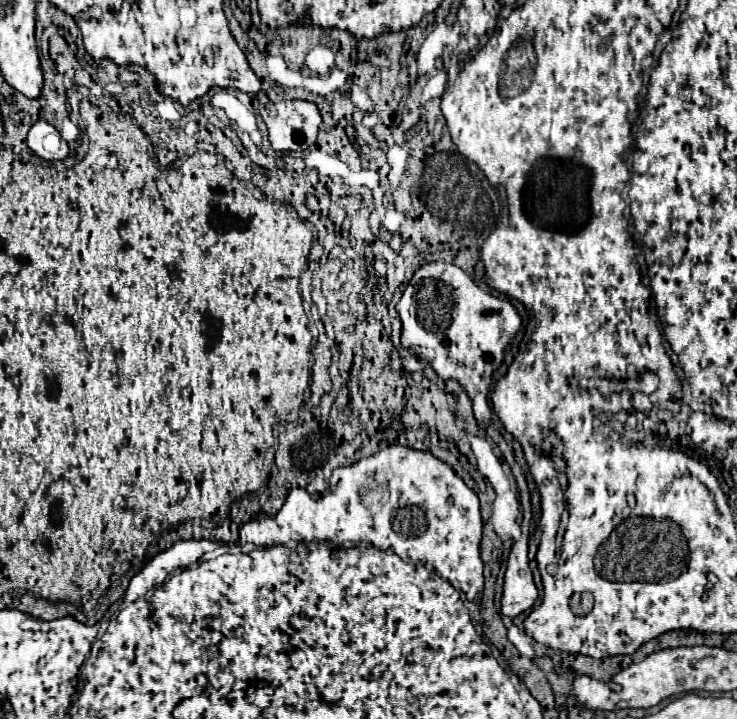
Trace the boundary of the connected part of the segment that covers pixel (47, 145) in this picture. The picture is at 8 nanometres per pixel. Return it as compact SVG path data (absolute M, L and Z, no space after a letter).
M43 120L35 122L35 126L29 130L27 142L31 144L31 150L43 160L61 160L69 154L67 142L61 138L59 130Z

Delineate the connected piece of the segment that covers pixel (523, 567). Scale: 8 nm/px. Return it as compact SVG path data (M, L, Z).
M501 442L501 452L507 460L507 464L511 466L513 470L513 476L517 480L517 488L519 488L519 498L521 498L521 512L523 512L523 524L521 524L521 530L523 530L523 536L513 544L511 548L511 554L509 554L509 564L507 564L507 572L505 572L505 584L503 584L503 598L501 598L501 612L509 618L515 618L517 614L529 610L537 598L537 586L533 582L533 576L531 576L531 568L529 568L529 558L527 558L527 542L529 542L529 520L531 520L531 502L529 502L529 490L527 490L527 484L525 484L525 476L519 468L519 464L513 460L513 452L507 444Z

